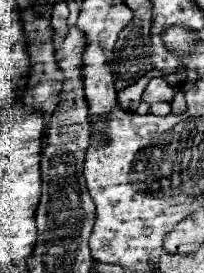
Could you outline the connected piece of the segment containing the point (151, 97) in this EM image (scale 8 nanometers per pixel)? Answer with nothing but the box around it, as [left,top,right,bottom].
[143,78,175,104]

